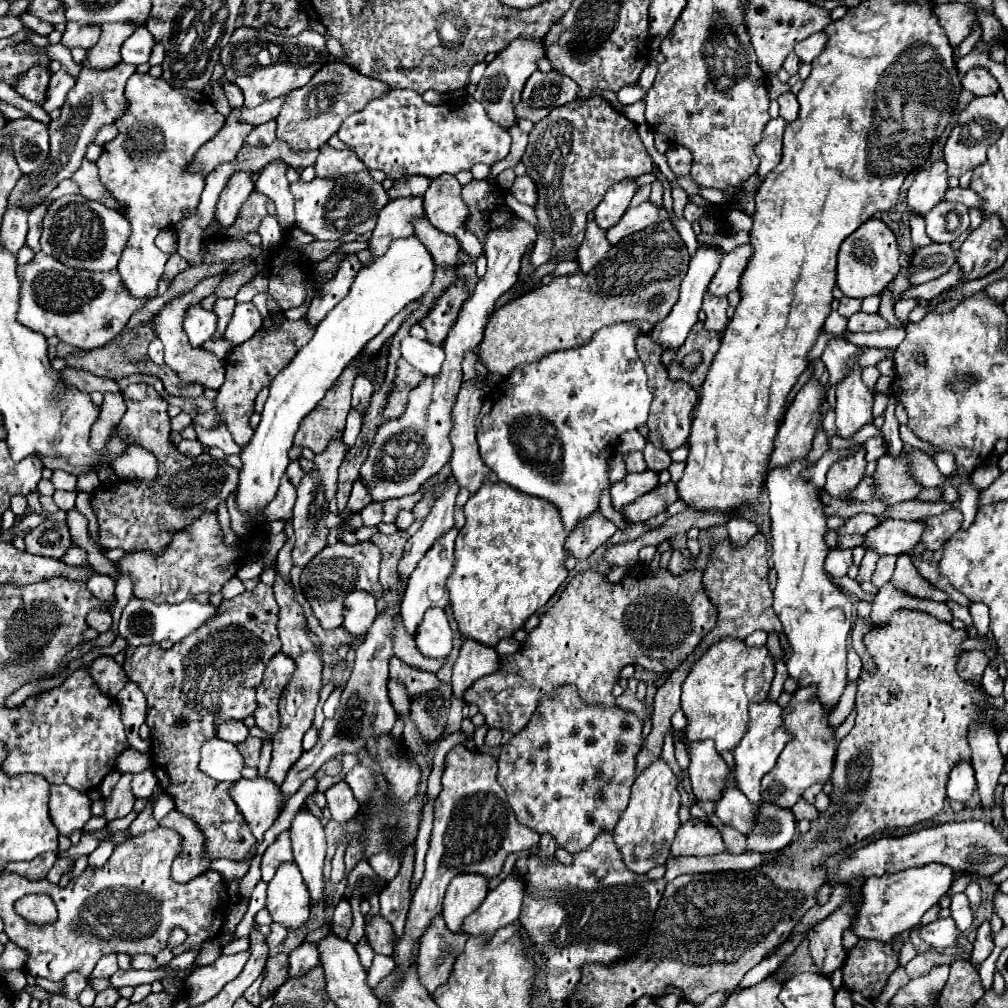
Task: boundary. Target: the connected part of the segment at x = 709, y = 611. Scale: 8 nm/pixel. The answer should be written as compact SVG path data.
M636 562L628 568L628 574L622 578L622 582L612 584L608 592L602 574L592 570L580 572L568 582L560 600L540 616L540 626L530 632L528 640L524 642L524 650L512 656L504 656L502 670L476 680L474 686L466 690L464 700L480 708L490 728L500 728L512 734L522 732L532 718L532 712L536 712L540 706L540 700L554 694L556 688L564 684L574 684L586 704L616 706L614 700L610 700L612 686L616 684L618 674L626 664L638 664L644 670L656 674L666 672L666 668L676 670L700 644L702 636L714 628L716 618L718 612L706 596L700 570L690 570L682 576L674 576L668 568L658 568L652 572L650 562Z

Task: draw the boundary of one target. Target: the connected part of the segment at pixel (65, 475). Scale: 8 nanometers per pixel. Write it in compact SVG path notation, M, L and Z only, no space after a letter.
M56 470L52 476L52 484L56 490L74 490L76 488L76 476L72 476L70 472Z

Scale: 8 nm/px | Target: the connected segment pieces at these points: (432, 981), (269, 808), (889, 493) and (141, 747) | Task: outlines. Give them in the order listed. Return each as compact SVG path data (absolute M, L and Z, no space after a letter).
M440 916L430 926L432 928L428 928L422 936L416 972L422 986L428 990L430 996L434 996L436 988L448 982L452 964L464 950L466 936L452 934Z
M256 776L254 780L242 778L236 784L232 784L230 796L236 802L238 810L242 812L244 820L248 822L252 834L256 836L256 844L243 859L247 861L254 857L258 844L264 838L264 832L278 818L278 808L282 804L282 792L274 782Z
M884 454L876 462L876 472L872 474L874 480L874 498L892 506L904 500L914 500L916 494L924 488L914 482L908 474L908 468L902 462L902 454L898 458L890 458Z
M128 682L124 686L124 690L116 696L116 700L120 702L120 710L122 710L122 722L126 726L126 736L128 742L132 744L132 748L136 748L138 752L150 752L151 744L149 740L142 740L138 736L138 728L144 724L146 720L146 698L142 694L140 688L136 688L134 682Z

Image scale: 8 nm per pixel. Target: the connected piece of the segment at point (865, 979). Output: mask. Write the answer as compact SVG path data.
M860 940L858 946L854 946L848 952L848 958L844 962L844 986L848 990L858 990L862 992L866 998L876 998L882 988L888 982L888 976L898 968L898 954L892 950L892 944L880 944L876 940Z

